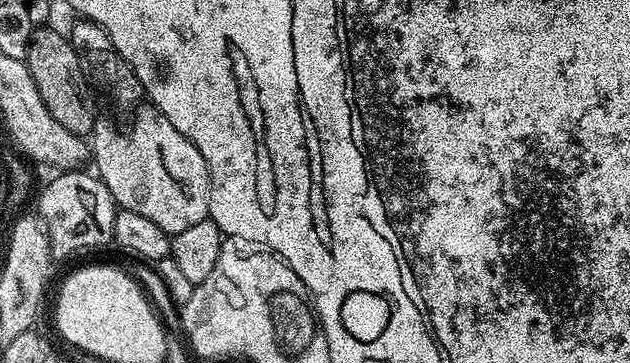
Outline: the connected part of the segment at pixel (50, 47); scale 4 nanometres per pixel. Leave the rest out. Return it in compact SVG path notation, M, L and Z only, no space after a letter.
M36 29L31 35L31 43L27 49L25 61L33 76L33 84L37 84L37 92L41 92L41 100L45 100L49 108L49 116L53 116L53 120L57 120L61 128L69 128L69 132L80 136L90 135L96 129L96 91L83 65L79 63L77 52L71 46L70 37L66 33L58 34L55 30L47 29Z

